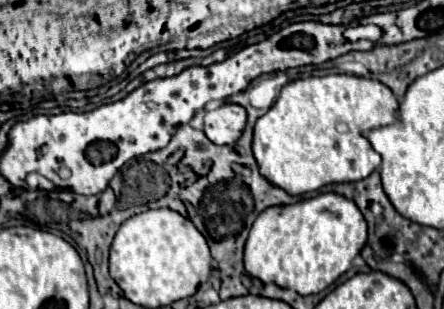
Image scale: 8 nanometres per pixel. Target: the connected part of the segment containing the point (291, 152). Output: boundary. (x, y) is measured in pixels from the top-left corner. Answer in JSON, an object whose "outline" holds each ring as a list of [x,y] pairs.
{"outline":[[[326,75],[290,81],[254,125],[252,153],[258,171],[290,195],[304,195],[326,185],[366,179],[378,169],[380,155],[372,149],[364,133],[396,123],[398,107],[396,95],[376,79]]]}

